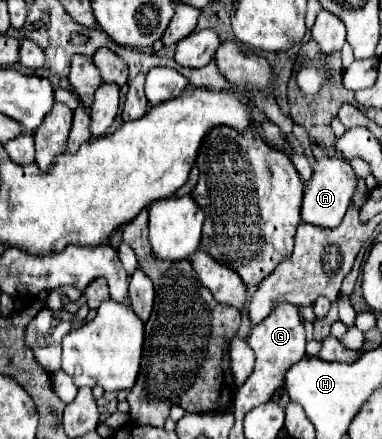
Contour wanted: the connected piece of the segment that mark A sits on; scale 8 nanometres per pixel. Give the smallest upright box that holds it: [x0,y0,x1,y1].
[301,156,357,228]

